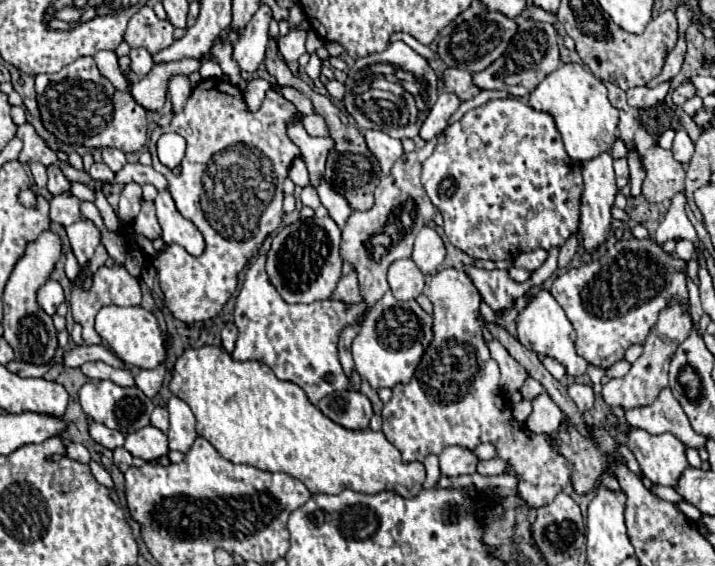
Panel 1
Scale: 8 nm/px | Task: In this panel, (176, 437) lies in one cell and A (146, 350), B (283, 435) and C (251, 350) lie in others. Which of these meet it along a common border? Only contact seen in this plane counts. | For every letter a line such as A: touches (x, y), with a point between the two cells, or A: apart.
A: apart
B: touches (190, 411)
C: apart

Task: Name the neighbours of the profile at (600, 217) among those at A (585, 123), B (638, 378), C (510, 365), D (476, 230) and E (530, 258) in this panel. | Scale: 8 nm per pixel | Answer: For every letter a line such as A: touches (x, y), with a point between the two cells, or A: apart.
A: touches (596, 156)
B: apart
C: apart
D: touches (581, 198)
E: apart

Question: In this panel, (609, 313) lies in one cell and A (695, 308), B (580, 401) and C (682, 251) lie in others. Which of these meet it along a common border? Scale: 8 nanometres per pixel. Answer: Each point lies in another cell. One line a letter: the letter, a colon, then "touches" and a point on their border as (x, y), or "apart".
A: touches (687, 289)
B: apart
C: touches (677, 257)

